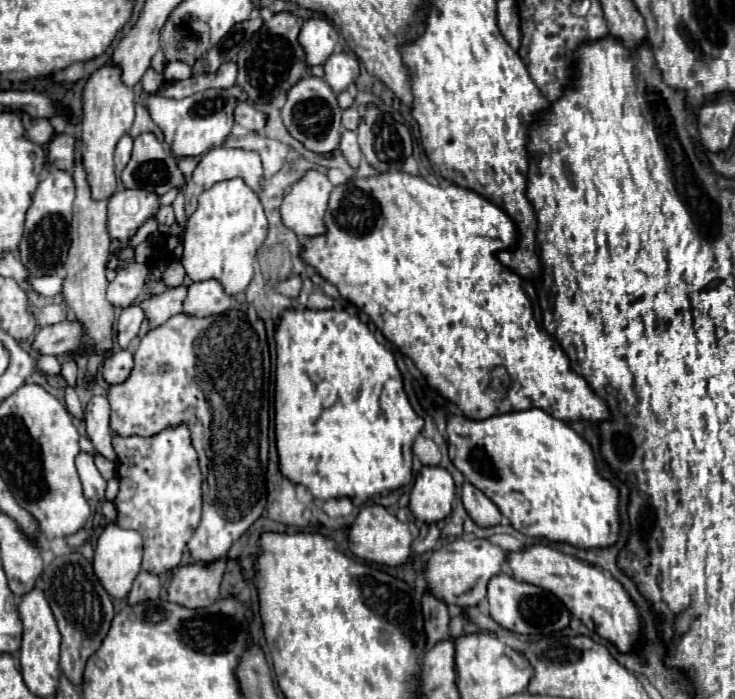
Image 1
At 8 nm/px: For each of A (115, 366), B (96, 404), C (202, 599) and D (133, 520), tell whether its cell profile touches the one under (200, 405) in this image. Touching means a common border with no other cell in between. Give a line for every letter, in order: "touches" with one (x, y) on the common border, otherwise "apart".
A: touches (130, 371)
B: touches (110, 414)
C: touches (206, 561)
D: touches (197, 463)

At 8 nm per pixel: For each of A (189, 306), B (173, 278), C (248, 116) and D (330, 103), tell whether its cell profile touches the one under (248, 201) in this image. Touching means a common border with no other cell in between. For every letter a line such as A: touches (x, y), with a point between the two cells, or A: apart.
A: touches (219, 283)
B: touches (182, 266)
C: apart
D: apart

